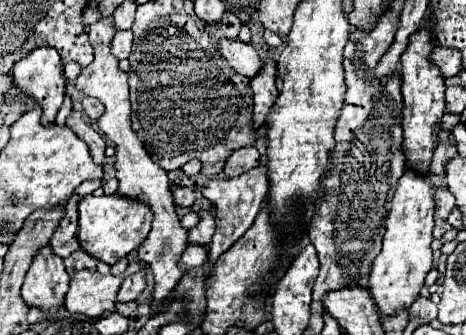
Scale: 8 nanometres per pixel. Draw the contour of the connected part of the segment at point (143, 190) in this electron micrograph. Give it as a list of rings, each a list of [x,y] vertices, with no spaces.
[[[105,17],[105,19],[99,19],[93,25],[89,25],[87,33],[89,33],[91,45],[95,49],[95,59],[93,59],[91,65],[81,69],[77,79],[71,79],[65,85],[65,93],[71,99],[91,95],[91,97],[97,97],[103,103],[105,113],[101,115],[101,119],[97,119],[97,125],[99,125],[101,135],[115,149],[115,171],[117,171],[115,177],[119,179],[117,193],[121,197],[127,197],[127,199],[143,201],[153,211],[153,227],[151,227],[151,233],[147,235],[147,241],[143,241],[141,247],[139,247],[139,259],[143,263],[147,263],[153,271],[155,287],[153,287],[153,293],[151,293],[151,299],[153,299],[151,311],[157,313],[157,311],[161,311],[161,305],[171,297],[175,287],[179,285],[179,279],[185,275],[177,267],[177,261],[183,255],[183,249],[189,245],[189,239],[187,239],[189,233],[187,233],[187,229],[181,227],[181,221],[177,217],[175,203],[173,203],[173,197],[171,197],[171,191],[169,191],[167,171],[163,171],[159,165],[153,163],[153,159],[147,155],[143,143],[135,137],[135,131],[131,127],[127,73],[119,69],[119,59],[111,53],[111,41],[113,41],[113,35],[117,33],[117,29],[113,25],[113,17]]]

